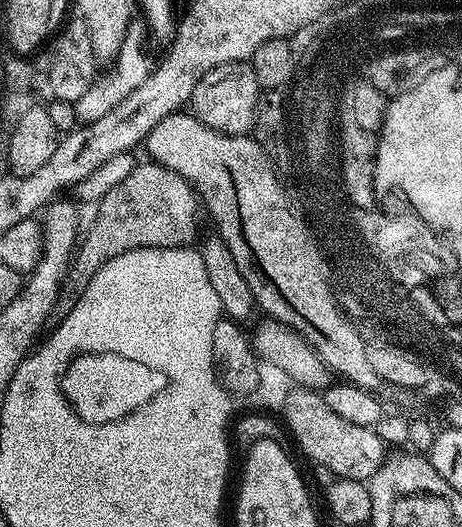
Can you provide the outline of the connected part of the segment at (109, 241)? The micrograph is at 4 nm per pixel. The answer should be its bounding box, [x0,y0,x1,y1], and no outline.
[78,162,198,264]

